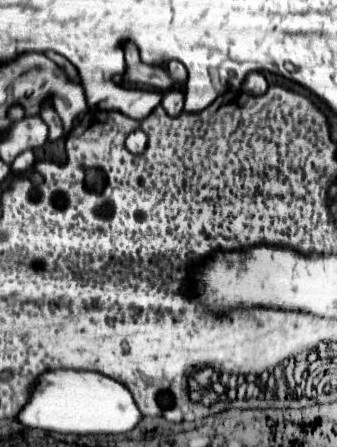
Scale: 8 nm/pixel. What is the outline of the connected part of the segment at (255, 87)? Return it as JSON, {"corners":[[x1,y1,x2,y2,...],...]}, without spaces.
{"corners":[[252,72,244,80,242,88,244,88,244,92,250,92,250,94,264,94,268,90,268,82,260,72]]}

